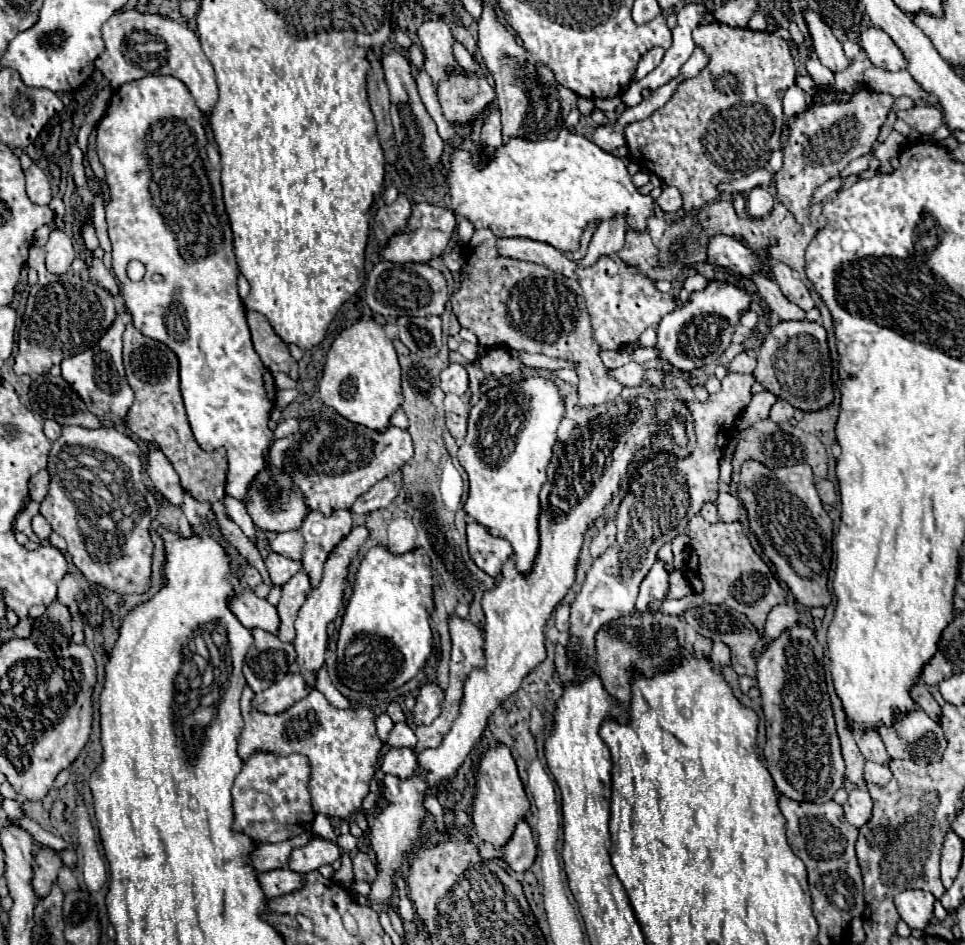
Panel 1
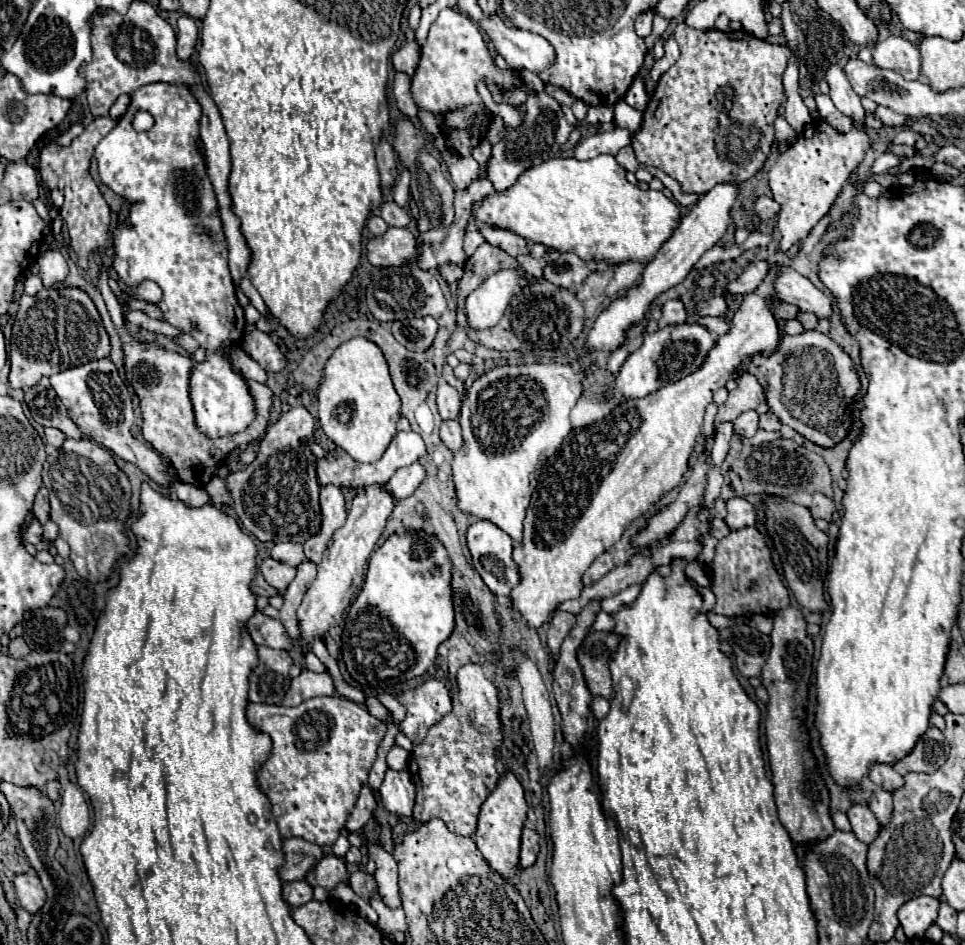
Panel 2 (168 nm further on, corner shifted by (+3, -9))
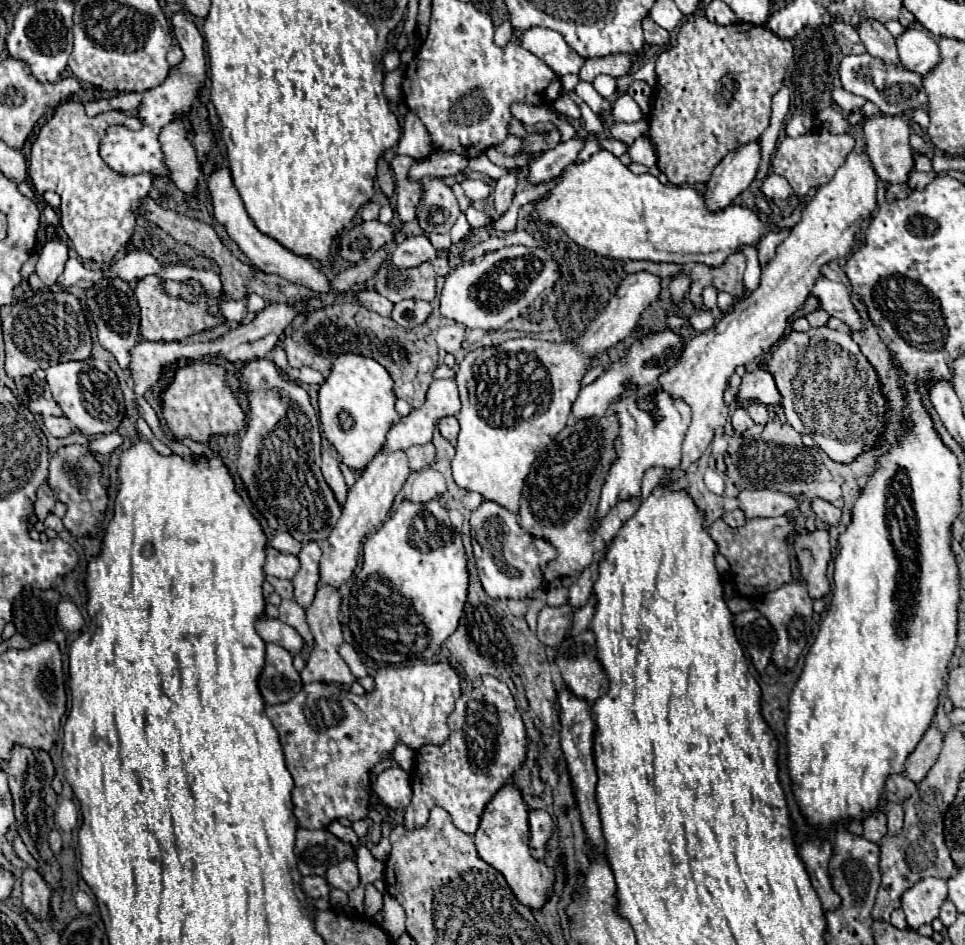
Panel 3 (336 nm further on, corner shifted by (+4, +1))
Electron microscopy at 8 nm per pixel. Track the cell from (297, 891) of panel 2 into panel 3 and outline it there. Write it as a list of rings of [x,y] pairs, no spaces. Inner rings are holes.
[[[315,875],[313,877],[303,877],[301,885],[303,885],[303,891],[307,893],[307,897],[329,899],[329,885],[323,877],[315,877]]]

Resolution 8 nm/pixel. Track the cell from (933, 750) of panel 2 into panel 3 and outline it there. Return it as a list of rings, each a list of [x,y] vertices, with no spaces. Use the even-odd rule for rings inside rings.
[[[933,723],[919,741],[919,745],[915,747],[915,751],[909,755],[905,763],[905,775],[913,783],[921,783],[927,777],[929,769],[935,765],[941,747],[943,747],[943,735],[937,731],[937,725]]]

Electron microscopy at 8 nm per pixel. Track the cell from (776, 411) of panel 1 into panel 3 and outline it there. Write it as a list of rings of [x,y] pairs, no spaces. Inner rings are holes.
[[[749,401],[747,403],[747,413],[751,415],[751,419],[755,423],[761,423],[765,425],[769,421],[769,415],[767,415],[767,407],[763,403],[757,403],[757,401]]]

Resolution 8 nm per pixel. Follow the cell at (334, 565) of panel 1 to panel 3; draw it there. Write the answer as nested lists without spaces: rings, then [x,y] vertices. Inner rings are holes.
[[[399,449],[399,451],[393,451],[393,453],[379,451],[371,459],[367,469],[357,477],[357,483],[349,489],[347,501],[343,505],[343,515],[337,521],[335,529],[331,531],[331,535],[325,541],[319,543],[319,547],[323,549],[321,583],[341,587],[345,583],[345,579],[349,579],[353,575],[353,571],[357,567],[357,557],[359,557],[363,537],[369,531],[375,531],[387,519],[387,513],[393,505],[393,499],[401,491],[409,473],[411,473],[411,469],[409,469],[405,449]]]

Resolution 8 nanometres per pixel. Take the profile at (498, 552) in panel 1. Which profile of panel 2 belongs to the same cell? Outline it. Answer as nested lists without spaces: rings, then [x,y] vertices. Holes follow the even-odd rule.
[[[476,521],[468,527],[468,549],[472,555],[474,569],[480,573],[484,583],[494,595],[510,595],[512,587],[518,583],[518,567],[512,561],[512,539],[490,521]]]

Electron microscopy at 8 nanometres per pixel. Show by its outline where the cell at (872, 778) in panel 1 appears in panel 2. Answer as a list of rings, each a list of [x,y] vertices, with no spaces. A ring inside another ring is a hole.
[[[876,789],[872,793],[872,797],[870,797],[868,807],[874,811],[874,815],[878,817],[880,825],[886,825],[890,821],[890,815],[892,815],[892,795],[888,791]]]

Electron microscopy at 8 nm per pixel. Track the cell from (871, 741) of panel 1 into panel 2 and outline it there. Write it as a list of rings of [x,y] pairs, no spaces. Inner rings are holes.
[[[874,763],[870,765],[870,771],[868,771],[868,779],[876,785],[876,787],[882,787],[886,791],[894,791],[898,787],[904,785],[904,779],[902,775],[898,775],[892,765],[888,763]]]

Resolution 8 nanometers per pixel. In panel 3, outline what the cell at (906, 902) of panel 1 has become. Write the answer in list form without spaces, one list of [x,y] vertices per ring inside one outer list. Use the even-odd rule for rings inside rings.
[[[937,877],[921,879],[917,885],[903,893],[901,909],[907,915],[911,929],[917,929],[923,923],[937,919],[943,901],[947,899],[947,881]]]

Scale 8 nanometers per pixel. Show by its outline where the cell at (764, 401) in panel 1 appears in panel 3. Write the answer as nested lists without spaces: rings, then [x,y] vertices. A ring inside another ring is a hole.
[[[737,407],[731,415],[731,425],[733,425],[735,433],[743,433],[749,427],[753,427],[753,419],[747,415],[747,411],[743,407]]]

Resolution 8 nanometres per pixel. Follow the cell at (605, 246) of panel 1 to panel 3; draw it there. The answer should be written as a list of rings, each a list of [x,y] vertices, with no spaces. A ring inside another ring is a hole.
[[[505,247],[495,253],[485,255],[479,263],[463,263],[449,273],[441,291],[441,315],[463,323],[469,329],[501,329],[507,321],[517,319],[543,291],[551,289],[559,277],[559,263],[545,251],[537,247]]]

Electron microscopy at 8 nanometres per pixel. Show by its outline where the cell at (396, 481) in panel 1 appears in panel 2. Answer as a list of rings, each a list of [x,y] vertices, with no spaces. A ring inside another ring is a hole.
[[[416,461],[412,465],[408,465],[408,467],[398,469],[384,487],[386,487],[388,495],[394,495],[394,499],[400,501],[400,499],[410,497],[414,493],[414,489],[424,481],[424,477],[426,477],[424,467]]]

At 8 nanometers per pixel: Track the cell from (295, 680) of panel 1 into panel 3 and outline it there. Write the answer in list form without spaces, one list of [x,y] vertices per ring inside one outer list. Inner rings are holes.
[[[319,585],[313,603],[307,609],[307,623],[313,635],[313,651],[309,653],[307,665],[301,671],[301,679],[303,683],[313,683],[313,681],[321,681],[321,683],[337,683],[337,685],[351,685],[357,677],[349,671],[347,663],[341,659],[339,655],[339,645],[343,643],[343,629],[339,623],[339,611],[341,611],[341,595],[339,589],[335,589],[333,585]]]

